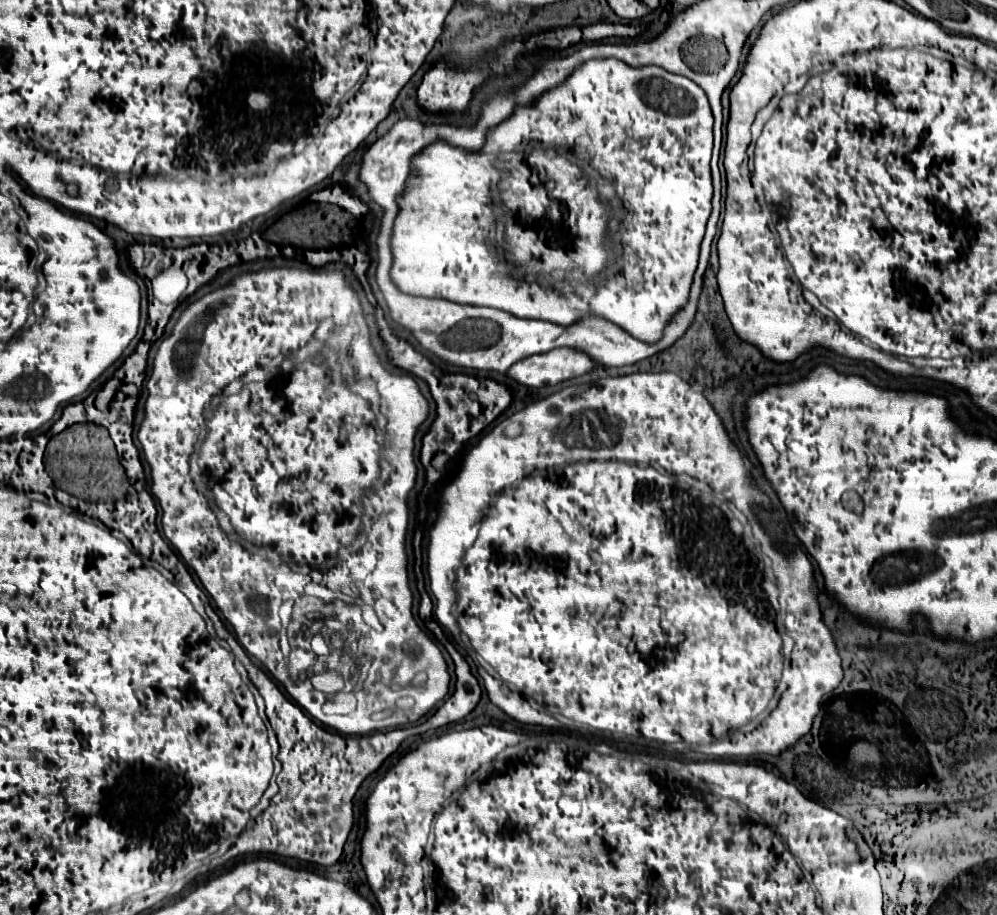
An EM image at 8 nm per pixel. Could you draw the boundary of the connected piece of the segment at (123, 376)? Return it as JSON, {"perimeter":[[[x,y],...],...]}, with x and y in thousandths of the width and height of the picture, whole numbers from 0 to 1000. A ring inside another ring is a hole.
{"perimeter":[[[149,357],[144,360],[144,367],[142,369],[142,373],[138,376],[135,385],[127,390],[123,397],[123,399],[115,405],[114,411],[120,414],[124,419],[133,419],[135,420],[138,424],[141,424],[145,413],[146,413],[146,400],[147,400],[147,391],[148,391],[148,386],[150,383],[151,377],[158,372],[162,366],[163,366],[164,361],[162,361],[162,365],[160,367],[156,367],[156,361],[151,360]]]}

